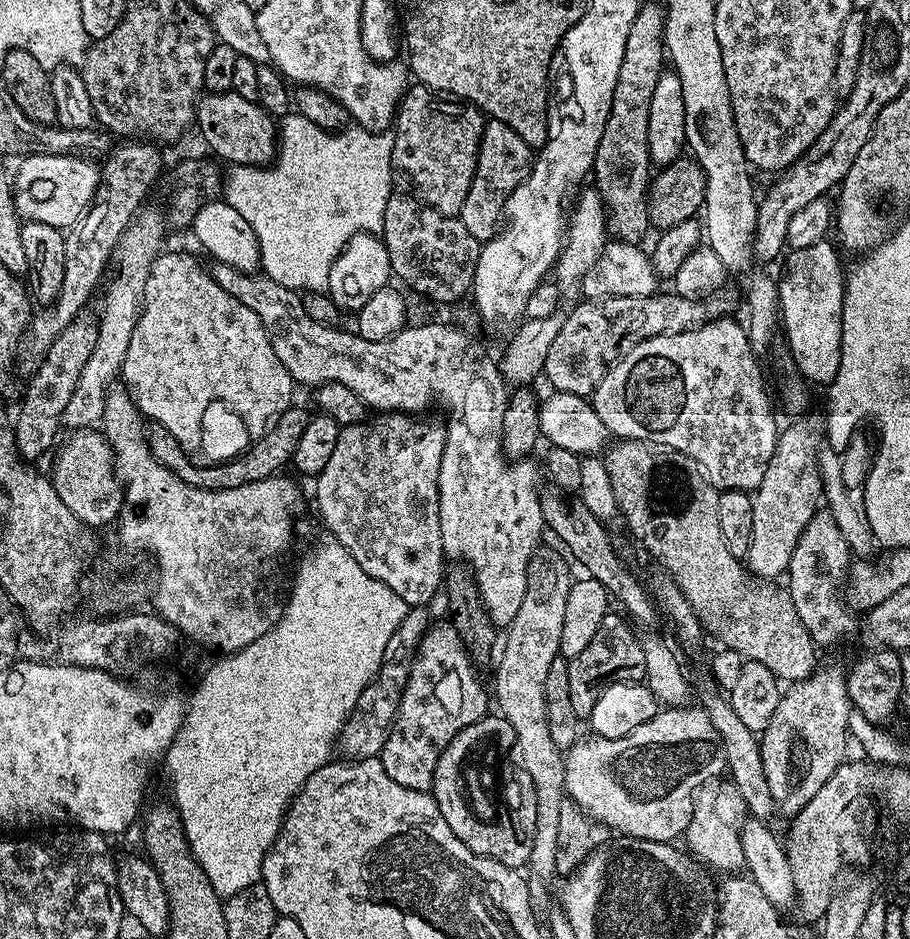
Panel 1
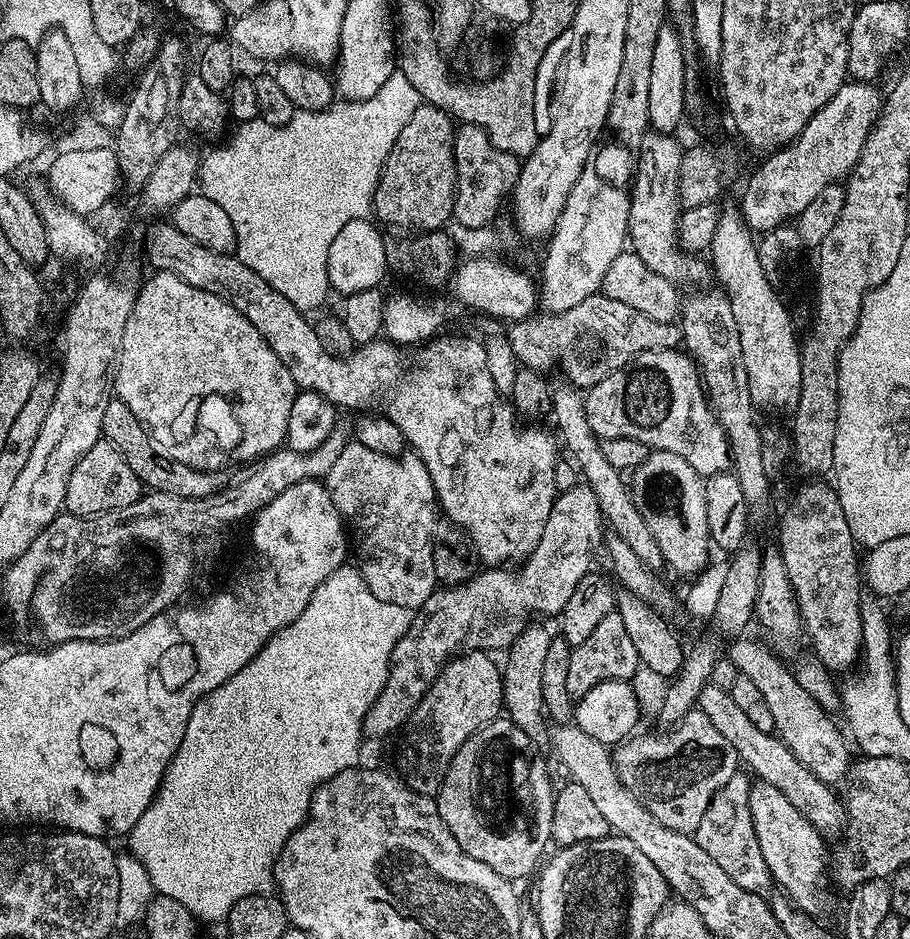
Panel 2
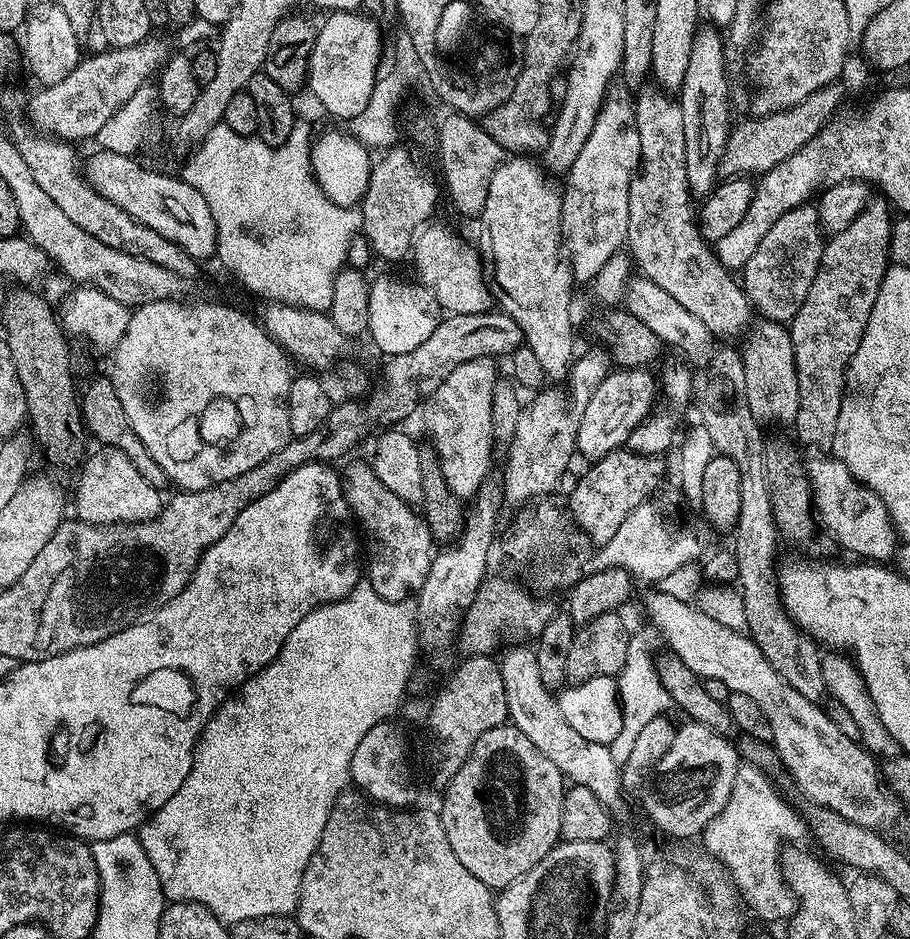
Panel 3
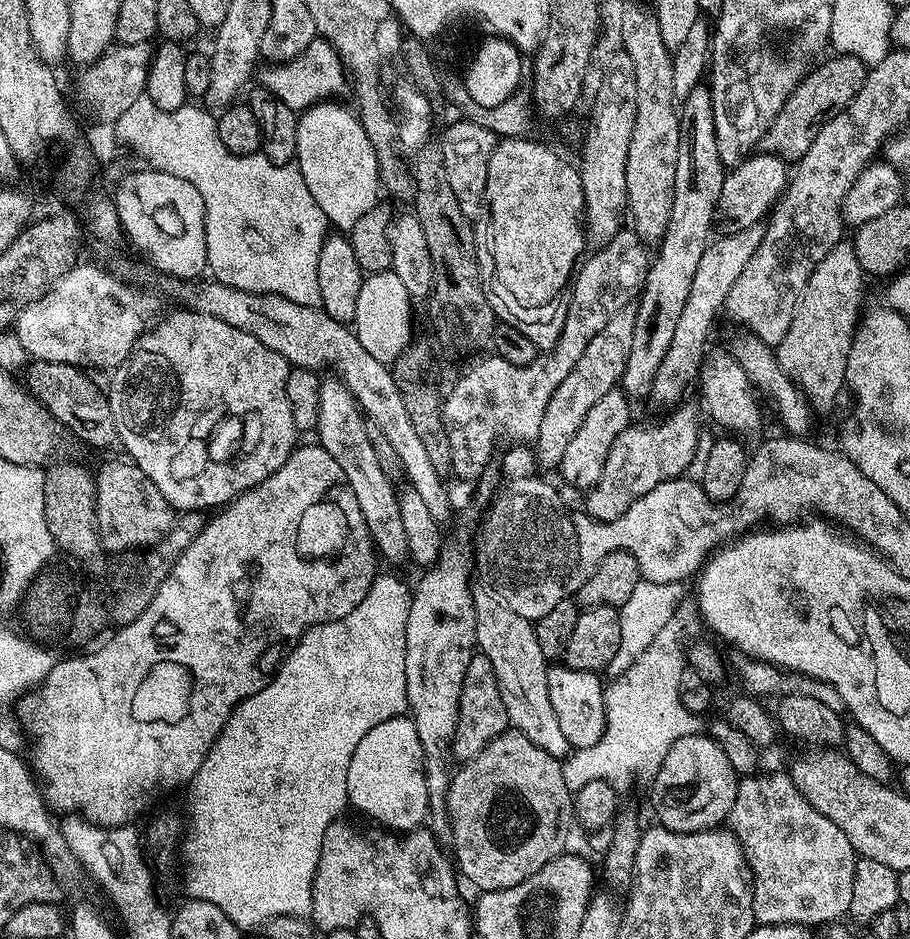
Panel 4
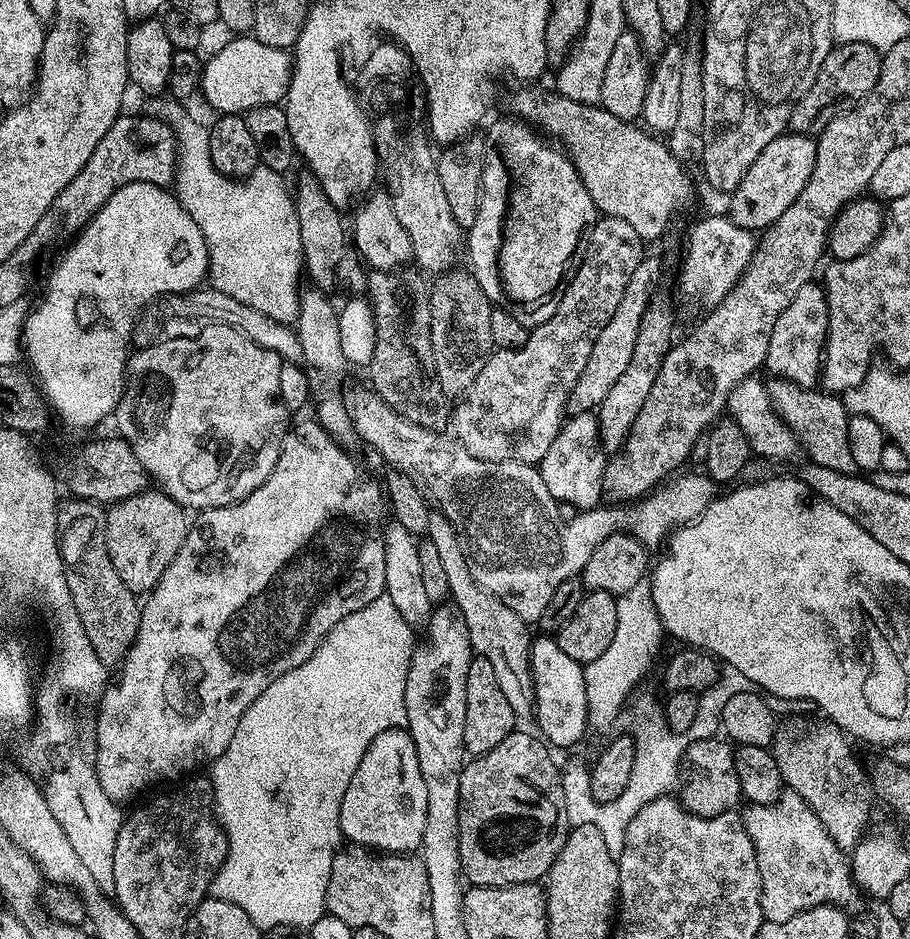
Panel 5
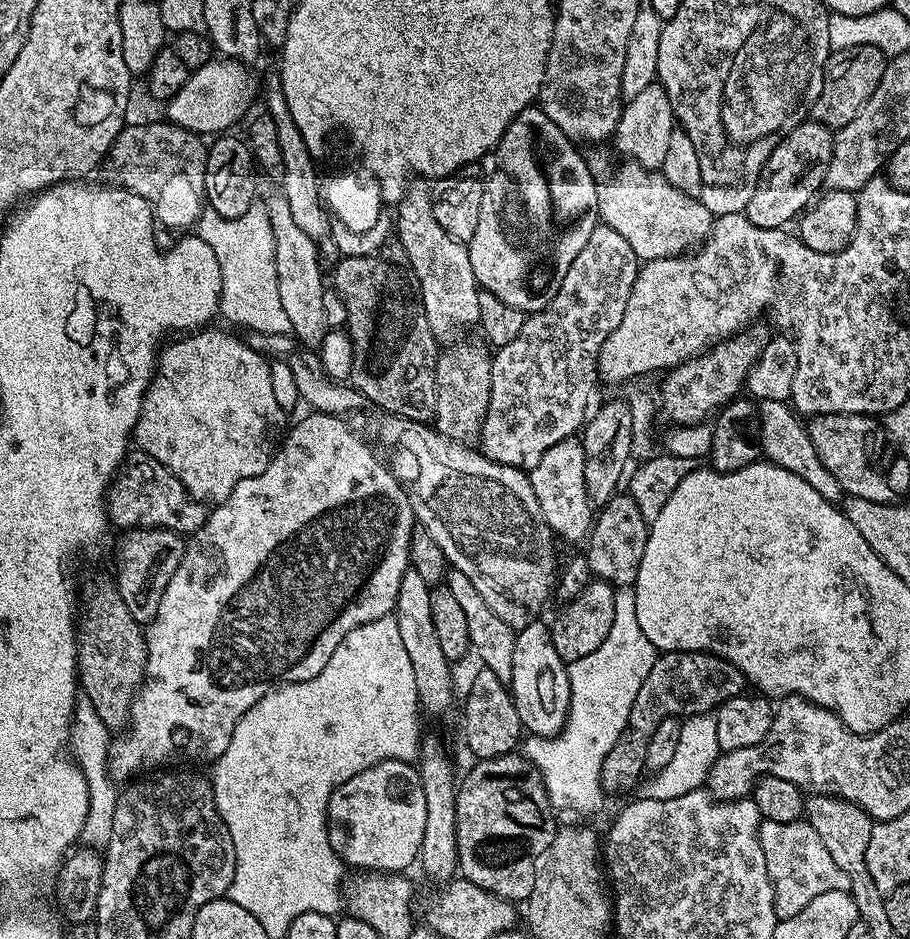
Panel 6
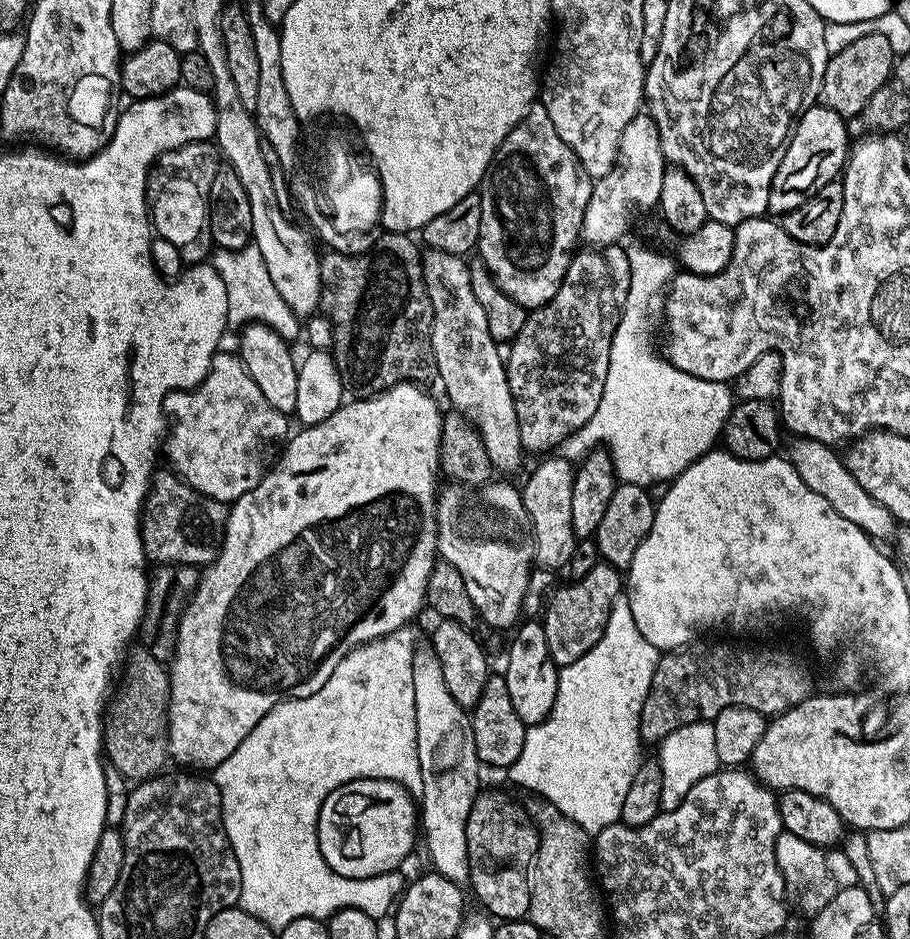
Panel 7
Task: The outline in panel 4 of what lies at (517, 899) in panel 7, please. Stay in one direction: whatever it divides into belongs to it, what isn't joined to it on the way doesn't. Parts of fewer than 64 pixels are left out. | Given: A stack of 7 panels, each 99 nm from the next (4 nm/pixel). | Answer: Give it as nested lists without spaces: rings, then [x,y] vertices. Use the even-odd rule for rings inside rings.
[[[515,730],[504,732],[498,738],[494,738],[486,746],[486,750],[482,750],[482,754],[478,754],[474,759],[461,763],[460,768],[455,769],[454,775],[448,782],[448,826],[450,829],[450,841],[452,840],[452,848],[456,851],[454,855],[454,864],[458,869],[459,875],[464,876],[470,883],[480,892],[493,892],[494,890],[502,890],[510,886],[518,886],[518,882],[522,882],[526,878],[530,878],[530,874],[538,874],[538,870],[542,870],[542,866],[546,866],[546,862],[550,862],[556,856],[561,855],[565,851],[564,848],[568,844],[568,835],[574,829],[574,793],[566,788],[565,779],[562,778],[561,761],[555,756],[546,754],[546,750],[538,750],[538,746],[534,746],[534,742],[530,742],[530,738],[526,738],[523,734]]]

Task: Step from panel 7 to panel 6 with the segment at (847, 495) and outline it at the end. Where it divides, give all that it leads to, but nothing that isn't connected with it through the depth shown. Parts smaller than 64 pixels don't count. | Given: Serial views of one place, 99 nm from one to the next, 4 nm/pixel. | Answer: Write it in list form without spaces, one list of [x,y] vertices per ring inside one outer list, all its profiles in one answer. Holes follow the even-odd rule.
[[[761,399],[758,407],[762,430],[760,446],[763,455],[771,463],[778,464],[790,470],[792,474],[798,474],[798,478],[810,482],[810,486],[814,486],[814,490],[818,490],[818,494],[822,494],[826,499],[833,502],[839,501],[842,496],[840,483],[818,456],[818,450],[814,448],[814,442],[808,433],[805,421],[783,400]]]

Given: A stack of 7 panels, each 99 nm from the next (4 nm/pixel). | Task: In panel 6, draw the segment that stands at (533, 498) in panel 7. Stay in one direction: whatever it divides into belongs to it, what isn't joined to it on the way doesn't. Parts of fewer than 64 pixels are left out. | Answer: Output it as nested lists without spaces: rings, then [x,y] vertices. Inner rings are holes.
[[[566,439],[550,447],[550,450],[546,450],[538,464],[528,472],[528,481],[534,486],[540,514],[546,518],[553,533],[561,541],[580,539],[583,541],[591,533],[594,505],[588,498],[586,454],[584,445],[579,439]]]

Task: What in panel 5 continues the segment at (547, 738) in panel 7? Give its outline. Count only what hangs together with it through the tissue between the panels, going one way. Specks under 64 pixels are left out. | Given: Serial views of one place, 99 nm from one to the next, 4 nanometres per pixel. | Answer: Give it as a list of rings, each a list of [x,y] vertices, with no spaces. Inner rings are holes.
[[[647,579],[638,582],[634,590],[626,590],[626,594],[616,597],[616,605],[618,630],[614,630],[614,642],[610,642],[609,648],[594,658],[594,662],[584,665],[584,677],[588,683],[588,714],[593,725],[608,724],[619,718],[620,711],[625,711],[630,697],[637,691],[636,683],[644,676],[644,664],[651,662],[652,655],[664,639],[661,620],[652,597],[652,585]]]

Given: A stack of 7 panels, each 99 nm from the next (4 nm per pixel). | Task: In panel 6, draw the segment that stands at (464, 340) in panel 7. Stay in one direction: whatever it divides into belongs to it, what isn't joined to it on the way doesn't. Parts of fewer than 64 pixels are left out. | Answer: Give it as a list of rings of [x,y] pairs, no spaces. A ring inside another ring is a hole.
[[[413,187],[411,191],[405,195],[404,199],[400,201],[398,205],[398,211],[400,211],[400,217],[396,220],[396,232],[394,228],[394,236],[396,234],[397,238],[400,239],[400,244],[404,247],[404,252],[402,252],[403,259],[408,261],[410,267],[412,267],[412,272],[416,275],[416,280],[420,284],[420,293],[422,294],[422,302],[426,306],[426,318],[430,322],[430,330],[434,335],[436,335],[437,341],[441,345],[448,344],[451,340],[456,339],[458,336],[462,335],[466,328],[475,329],[480,322],[480,307],[478,306],[478,294],[482,291],[479,284],[477,284],[474,278],[474,270],[470,267],[470,254],[468,253],[468,245],[463,240],[456,240],[450,234],[446,234],[446,230],[442,226],[442,222],[438,222],[438,218],[435,216],[435,203],[433,197],[427,196],[422,189]]]

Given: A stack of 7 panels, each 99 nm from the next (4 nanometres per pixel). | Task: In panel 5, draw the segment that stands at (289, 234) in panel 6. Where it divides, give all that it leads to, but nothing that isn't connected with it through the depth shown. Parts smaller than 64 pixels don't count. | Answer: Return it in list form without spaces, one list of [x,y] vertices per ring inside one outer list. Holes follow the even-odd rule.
[[[312,286],[309,289],[309,292],[307,289],[300,293],[300,309],[294,327],[296,336],[302,342],[303,367],[310,373],[310,380],[314,385],[314,408],[316,404],[314,416],[338,443],[352,450],[355,449],[355,444],[358,444],[356,427],[350,418],[347,399],[336,389],[345,387],[344,368],[346,369],[346,361],[342,354],[340,313],[337,305],[332,305],[328,301],[329,297],[319,288]]]

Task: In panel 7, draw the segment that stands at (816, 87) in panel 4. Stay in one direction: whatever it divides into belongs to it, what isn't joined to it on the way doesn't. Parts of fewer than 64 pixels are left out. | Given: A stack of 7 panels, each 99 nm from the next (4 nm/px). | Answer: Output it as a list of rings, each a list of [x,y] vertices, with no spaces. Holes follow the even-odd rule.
[[[880,31],[871,32],[858,42],[850,42],[846,50],[831,53],[826,66],[826,74],[822,78],[820,100],[823,107],[837,112],[845,118],[859,117],[860,111],[874,98],[878,89],[889,83],[894,72],[894,54],[890,50],[890,38]]]

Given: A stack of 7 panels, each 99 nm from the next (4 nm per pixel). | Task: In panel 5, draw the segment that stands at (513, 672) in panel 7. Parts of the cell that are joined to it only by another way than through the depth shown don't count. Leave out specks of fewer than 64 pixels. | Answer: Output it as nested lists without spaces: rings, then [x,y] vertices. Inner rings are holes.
[[[540,634],[532,641],[530,666],[536,695],[534,721],[536,720],[537,726],[540,727],[539,735],[553,749],[574,747],[583,738],[584,731],[590,728],[586,696],[588,683],[584,677],[584,665],[574,662],[570,654],[562,651],[562,646],[558,646],[555,635]]]

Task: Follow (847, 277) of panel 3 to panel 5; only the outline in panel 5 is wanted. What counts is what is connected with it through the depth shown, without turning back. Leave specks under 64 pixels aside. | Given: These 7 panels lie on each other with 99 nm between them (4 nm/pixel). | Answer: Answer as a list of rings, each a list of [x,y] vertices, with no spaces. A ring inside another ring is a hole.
[[[810,282],[794,294],[794,302],[782,310],[778,322],[774,322],[774,330],[770,334],[770,346],[764,359],[764,368],[772,371],[773,377],[797,382],[816,382],[820,378],[822,357],[824,355],[824,340],[828,337],[828,297],[819,283]]]

